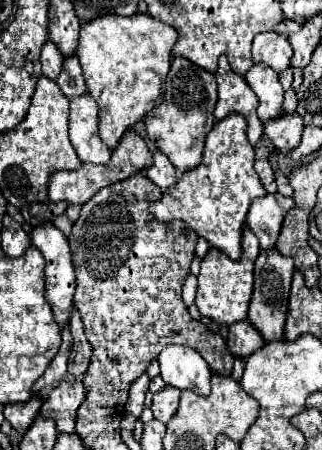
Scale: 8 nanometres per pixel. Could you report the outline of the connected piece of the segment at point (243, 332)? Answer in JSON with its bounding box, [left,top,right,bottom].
[227,321,265,357]

